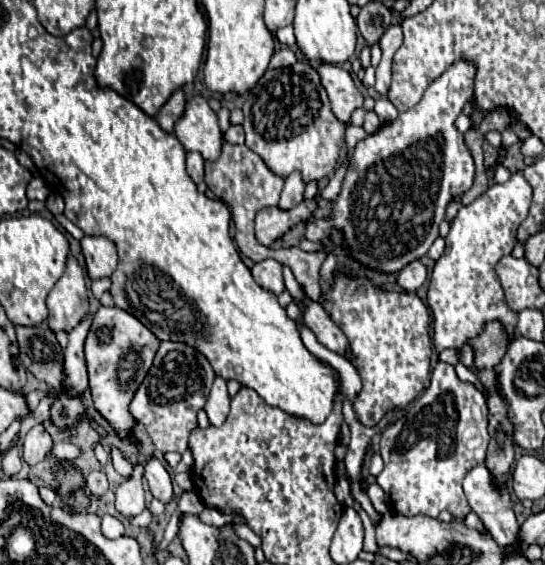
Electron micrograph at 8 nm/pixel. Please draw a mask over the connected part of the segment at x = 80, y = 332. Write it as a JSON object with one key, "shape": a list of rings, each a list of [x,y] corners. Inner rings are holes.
{"shape":[[[84,317],[70,333],[68,333],[68,345],[64,351],[64,363],[66,363],[66,379],[78,387],[78,395],[84,393],[88,387],[88,373],[86,373],[86,359],[84,359],[84,341],[90,331],[92,317]]]}

